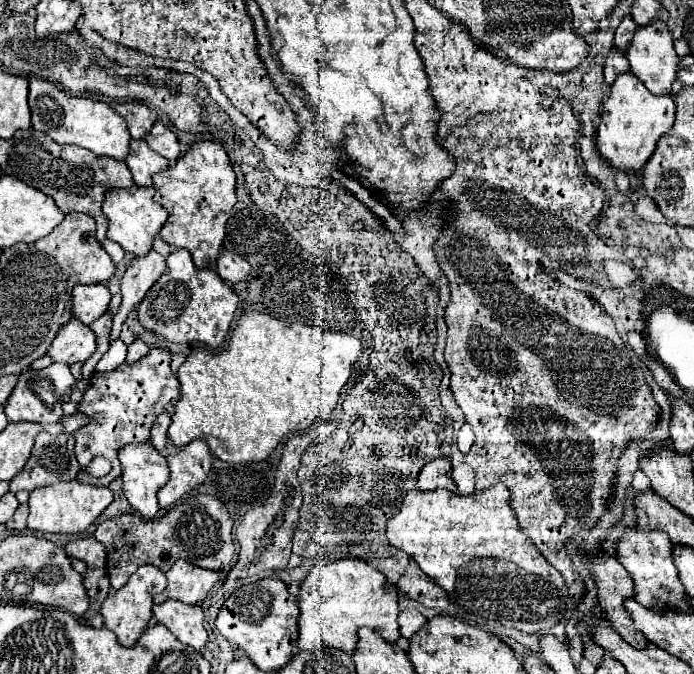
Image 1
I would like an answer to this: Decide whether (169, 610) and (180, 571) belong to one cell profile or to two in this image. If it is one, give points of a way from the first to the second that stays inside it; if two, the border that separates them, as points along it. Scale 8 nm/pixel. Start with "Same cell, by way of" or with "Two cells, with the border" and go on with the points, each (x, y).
Two cells, with the border (155, 604), (164, 603), (164, 601), (169, 600), (178, 600), (186, 605), (200, 606)

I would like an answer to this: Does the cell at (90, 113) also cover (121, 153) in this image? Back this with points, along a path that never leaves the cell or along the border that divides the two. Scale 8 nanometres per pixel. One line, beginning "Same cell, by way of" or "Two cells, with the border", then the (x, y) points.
Same cell, by way of (110, 140), (118, 148)

